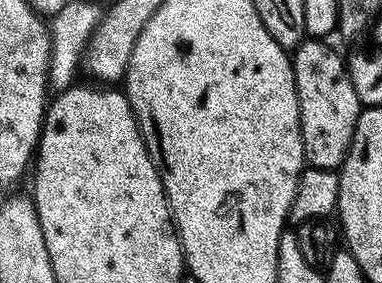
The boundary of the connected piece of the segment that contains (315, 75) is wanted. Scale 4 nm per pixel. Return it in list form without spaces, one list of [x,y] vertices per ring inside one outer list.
[[[307,37],[302,40],[301,49],[295,50],[292,55],[294,84],[298,94],[298,120],[305,162],[309,166],[332,171],[341,168],[346,159],[364,104],[358,100],[350,80],[347,60],[341,59],[334,51],[322,51],[318,59],[310,59],[306,51],[314,51],[317,47],[320,47],[319,40]]]

